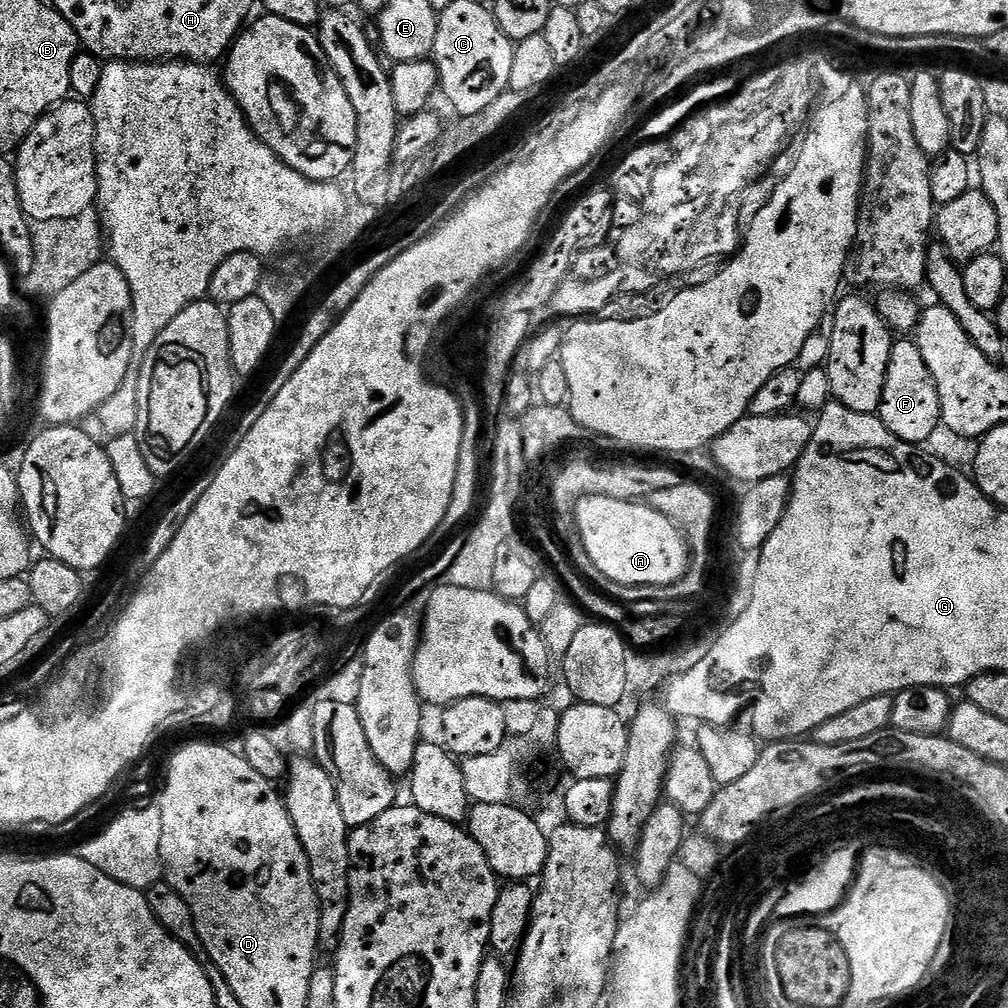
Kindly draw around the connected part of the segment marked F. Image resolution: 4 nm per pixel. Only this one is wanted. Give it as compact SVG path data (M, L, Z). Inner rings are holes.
M900 338L892 345L878 415L890 434L894 434L902 444L927 445L924 443L935 434L936 427L941 427L936 383L926 362L922 362L922 350L918 350L915 339Z

